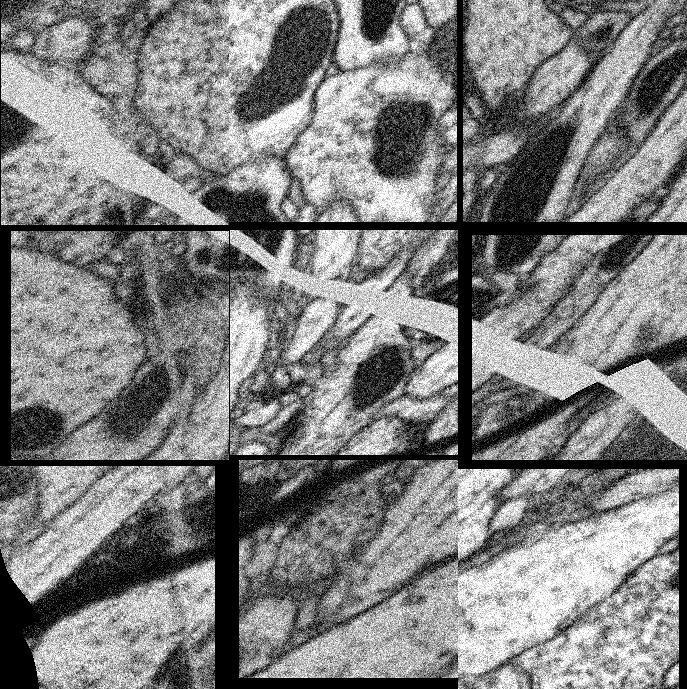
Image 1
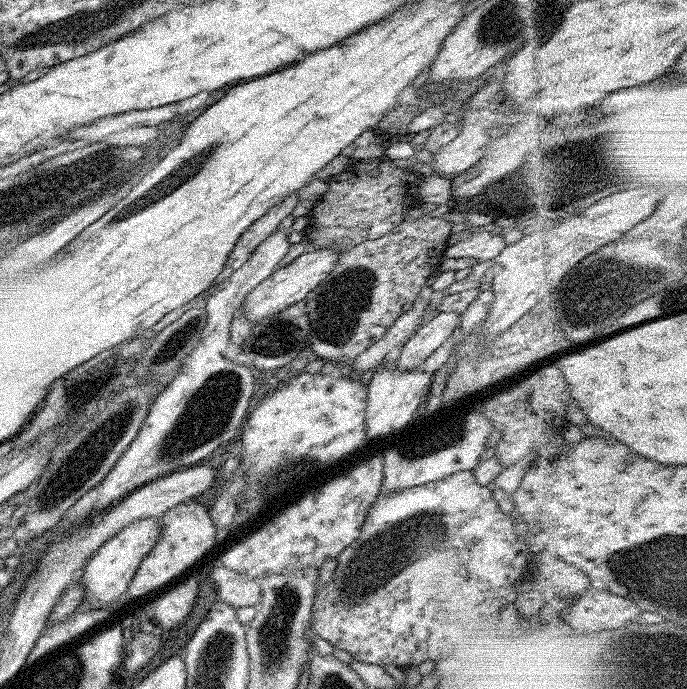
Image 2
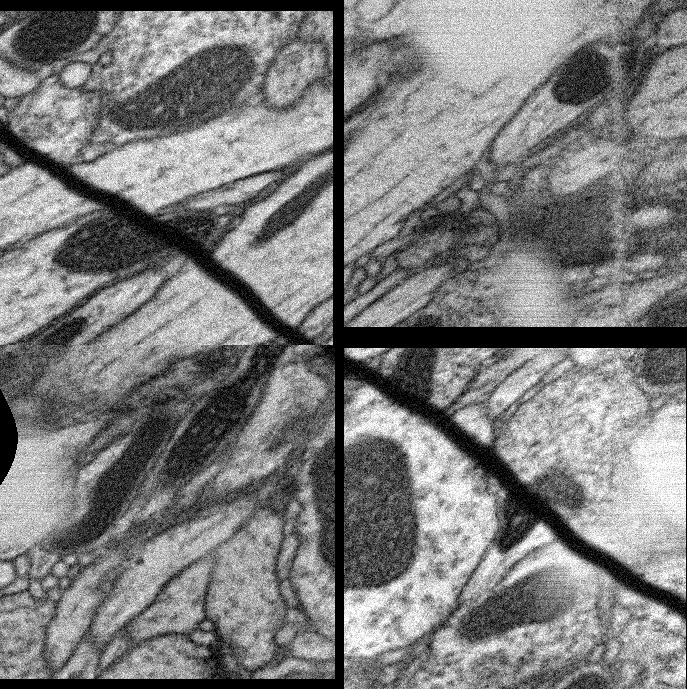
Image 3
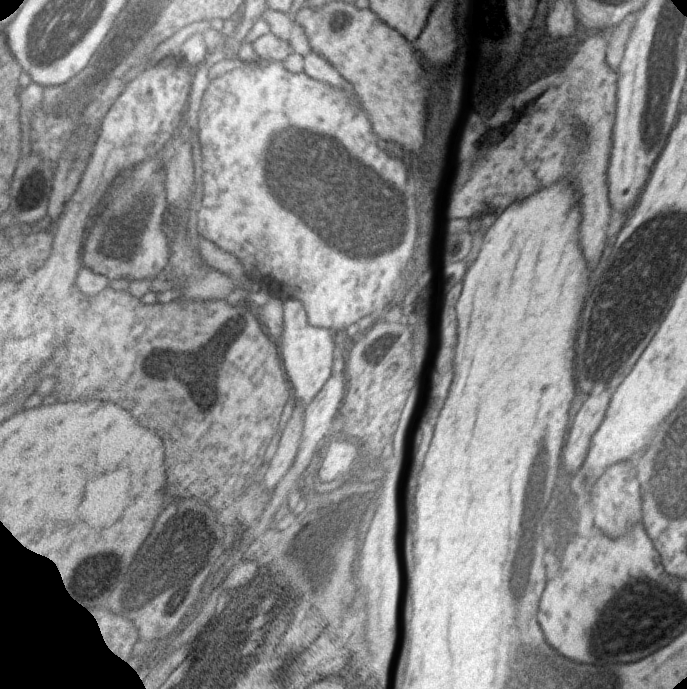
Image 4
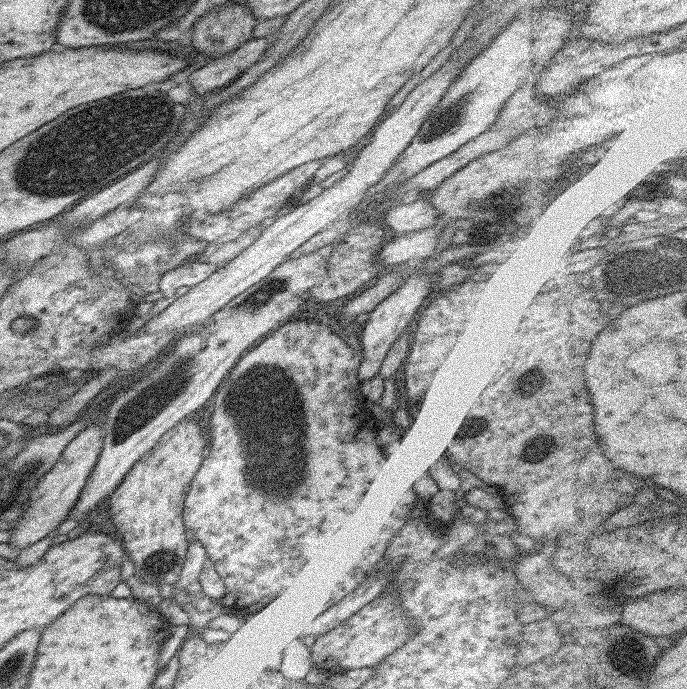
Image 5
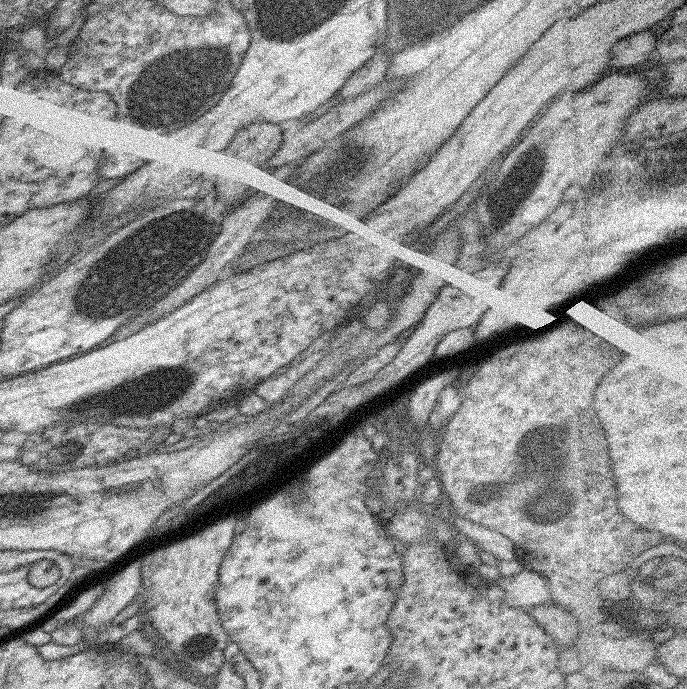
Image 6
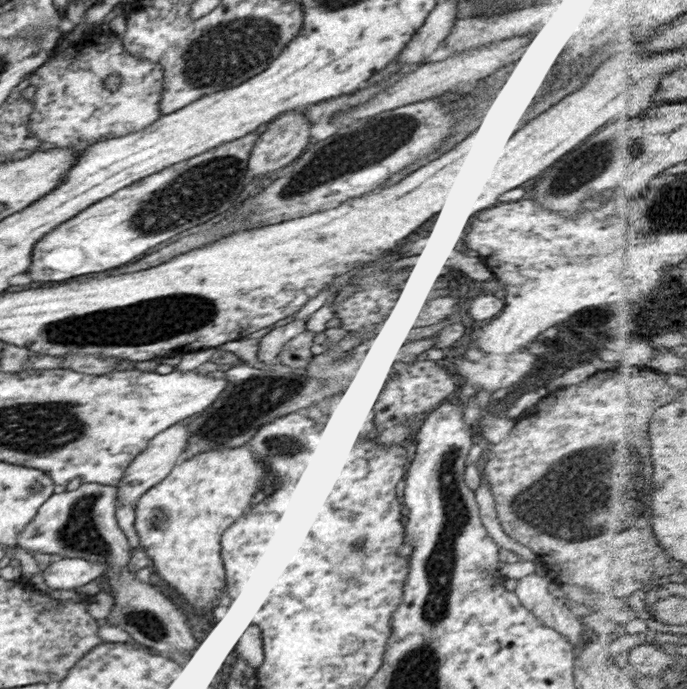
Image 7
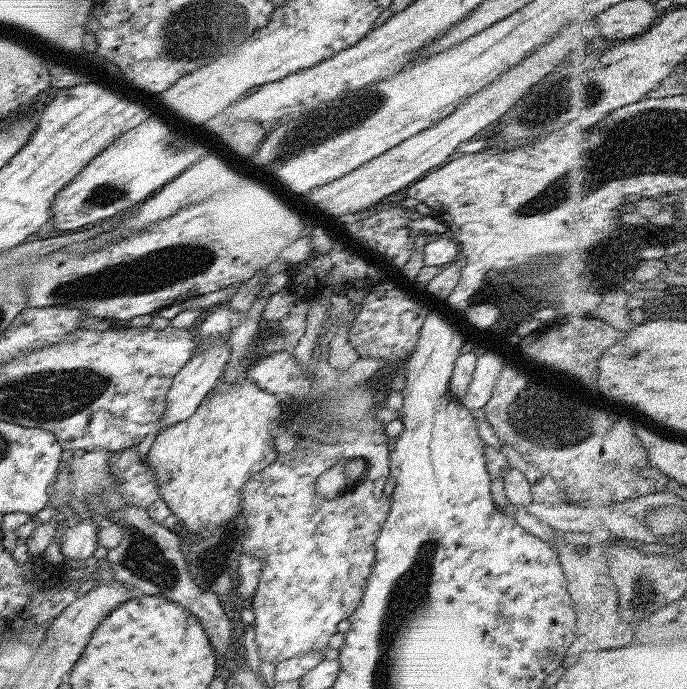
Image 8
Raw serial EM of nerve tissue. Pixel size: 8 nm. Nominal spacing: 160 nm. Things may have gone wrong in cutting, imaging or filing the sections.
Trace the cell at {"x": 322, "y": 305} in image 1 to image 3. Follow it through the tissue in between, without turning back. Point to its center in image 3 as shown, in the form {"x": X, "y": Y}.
{"x": 516, "y": 384}

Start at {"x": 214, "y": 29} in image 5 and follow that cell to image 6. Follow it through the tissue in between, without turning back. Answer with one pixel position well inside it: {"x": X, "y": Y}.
{"x": 254, "y": 145}

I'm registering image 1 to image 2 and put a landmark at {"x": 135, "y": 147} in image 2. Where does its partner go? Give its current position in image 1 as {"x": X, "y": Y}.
{"x": 569, "y": 474}

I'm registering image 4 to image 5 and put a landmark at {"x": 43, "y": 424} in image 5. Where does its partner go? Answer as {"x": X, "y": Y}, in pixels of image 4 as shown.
{"x": 496, "y": 58}

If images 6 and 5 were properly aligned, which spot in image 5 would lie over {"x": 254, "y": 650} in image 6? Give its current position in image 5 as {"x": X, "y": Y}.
{"x": 213, "y": 557}

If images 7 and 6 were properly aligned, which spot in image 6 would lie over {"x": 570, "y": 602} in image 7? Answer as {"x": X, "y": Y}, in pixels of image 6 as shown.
{"x": 556, "y": 589}

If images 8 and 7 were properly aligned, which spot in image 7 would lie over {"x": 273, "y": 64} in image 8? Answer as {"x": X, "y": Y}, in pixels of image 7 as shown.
{"x": 307, "y": 92}

